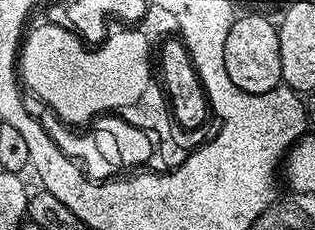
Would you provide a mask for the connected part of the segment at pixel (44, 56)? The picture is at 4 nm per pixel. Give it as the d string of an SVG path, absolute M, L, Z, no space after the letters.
M45 22L26 33L20 47L19 78L63 121L90 123L101 115L120 111L139 99L152 82L153 46L139 28L112 31L100 45L91 47L66 25Z

